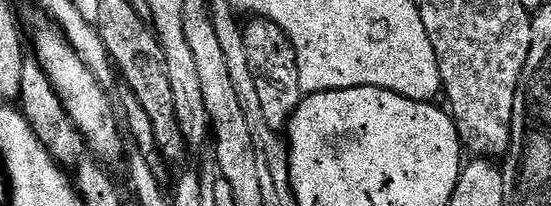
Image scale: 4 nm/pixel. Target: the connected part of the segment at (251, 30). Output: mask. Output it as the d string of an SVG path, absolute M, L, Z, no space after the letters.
M253 17L244 24L245 48L251 73L255 77L255 89L259 89L259 102L263 108L263 118L267 125L278 133L284 132L289 121L301 103L303 92L299 85L299 65L297 54L283 29L268 17Z

